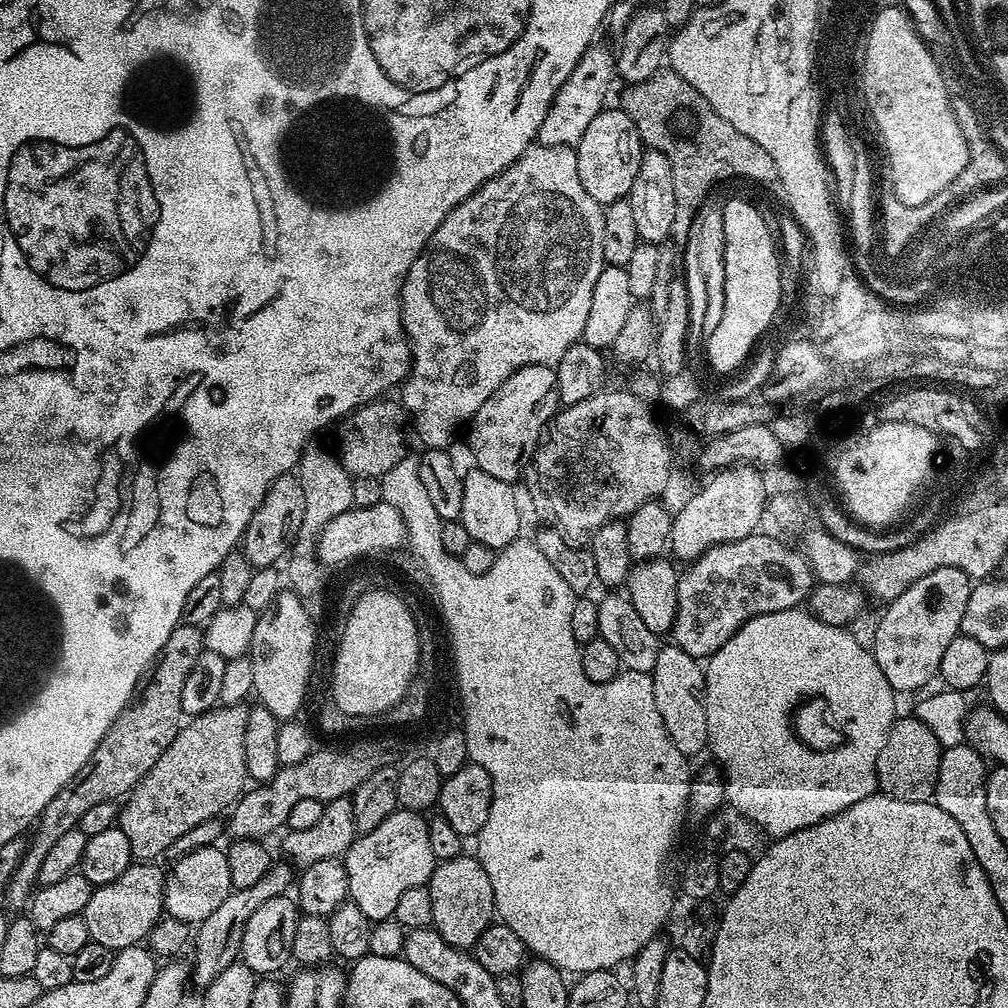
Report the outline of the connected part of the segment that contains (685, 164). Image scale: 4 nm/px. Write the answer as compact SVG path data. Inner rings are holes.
M668 66L661 67L660 71L642 82L627 85L623 90L625 92L618 100L619 107L623 108L630 122L634 122L641 141L648 148L658 150L666 154L666 158L670 158L677 209L681 213L695 213L703 204L704 195L708 191L706 164L712 164L712 154L698 154L694 142L682 142L678 138L682 136L682 130L688 122L688 106L696 106L698 90L694 90L694 86L686 82L686 78L682 78Z

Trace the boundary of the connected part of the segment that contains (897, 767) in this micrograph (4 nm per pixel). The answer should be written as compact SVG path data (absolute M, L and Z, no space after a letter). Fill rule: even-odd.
M901 715L892 724L890 734L886 734L886 746L882 746L882 754L878 754L876 782L879 791L885 796L910 802L932 800L936 794L941 751L942 745L938 738L934 738L934 734L930 734L930 726L916 719L915 715Z

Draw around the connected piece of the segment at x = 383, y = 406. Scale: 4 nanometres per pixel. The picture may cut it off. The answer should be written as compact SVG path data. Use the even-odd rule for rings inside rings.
M377 398L369 404L363 404L349 412L343 420L339 421L338 455L343 466L353 477L379 477L382 478L389 470L407 455L406 436L406 412L399 403L396 404L392 398Z

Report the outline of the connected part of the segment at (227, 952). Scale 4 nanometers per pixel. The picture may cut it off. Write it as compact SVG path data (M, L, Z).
M272 862L262 878L254 883L254 886L246 886L245 889L235 889L231 896L199 924L194 932L194 948L196 953L190 959L190 980L193 985L197 984L200 990L208 988L226 966L237 963L240 947L242 946L242 930L246 930L246 922L250 922L251 916L258 910L258 906L270 902L270 898L278 898L285 895L293 887L294 871L293 865L288 862L278 864Z

